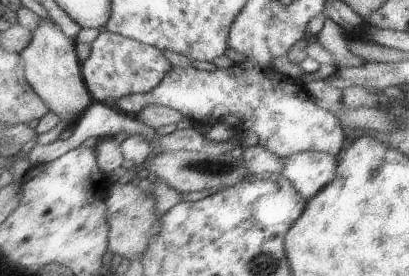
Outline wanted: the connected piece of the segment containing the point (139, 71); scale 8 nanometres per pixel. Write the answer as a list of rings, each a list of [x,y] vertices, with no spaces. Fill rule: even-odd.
[[[109,31],[102,32],[90,45],[90,50],[90,57],[82,62],[81,70],[92,100],[100,103],[107,98],[117,101],[124,96],[150,92],[172,68],[164,51]]]

